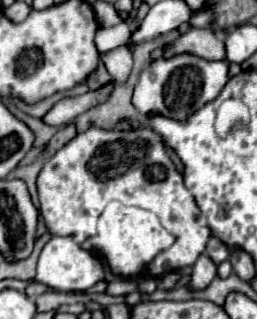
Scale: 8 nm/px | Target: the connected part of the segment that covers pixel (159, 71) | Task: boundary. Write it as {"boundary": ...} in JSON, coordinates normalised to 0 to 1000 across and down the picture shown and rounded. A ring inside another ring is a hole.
{"boundary":[[[685,169],[661,182],[591,188],[537,238],[521,270],[514,326],[553,364],[623,357],[716,382],[794,326],[848,307],[887,257],[887,194],[817,194],[755,169]]]}

